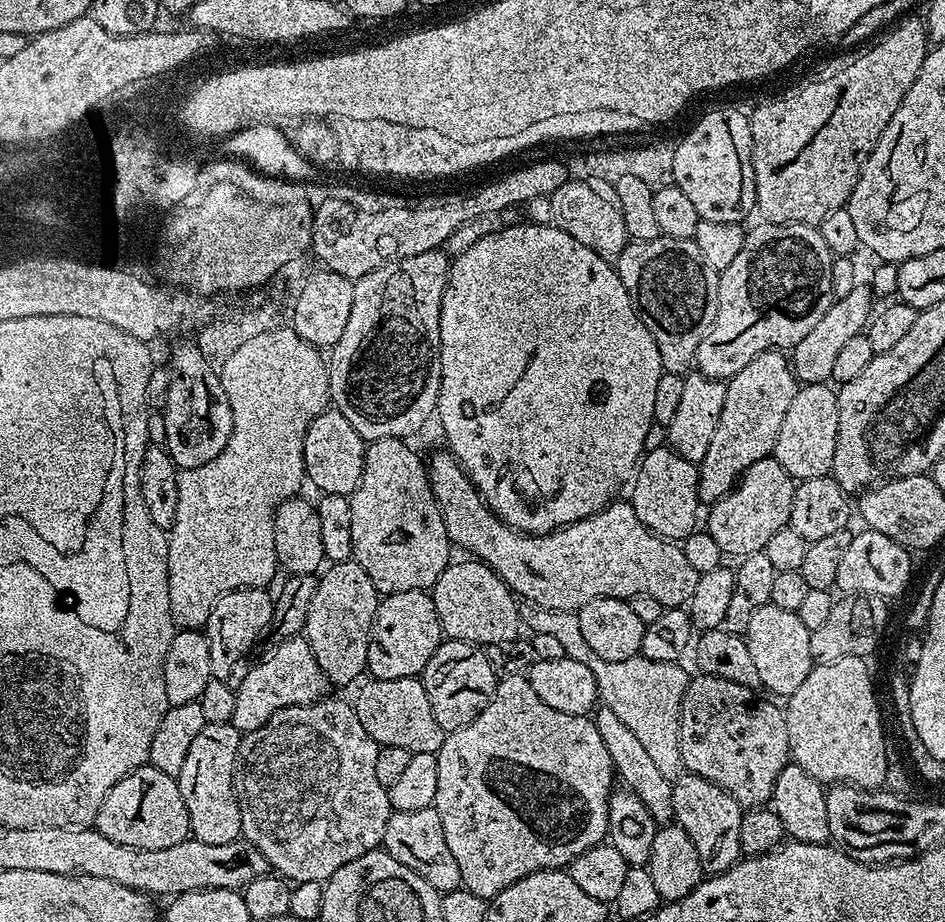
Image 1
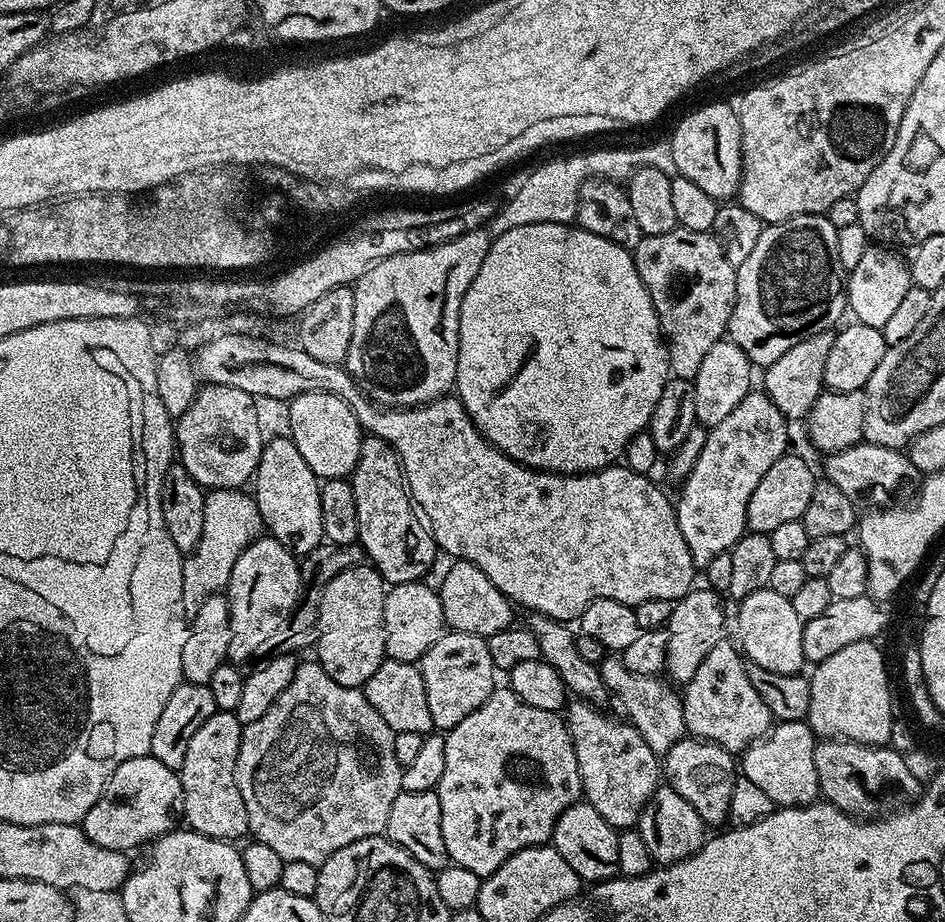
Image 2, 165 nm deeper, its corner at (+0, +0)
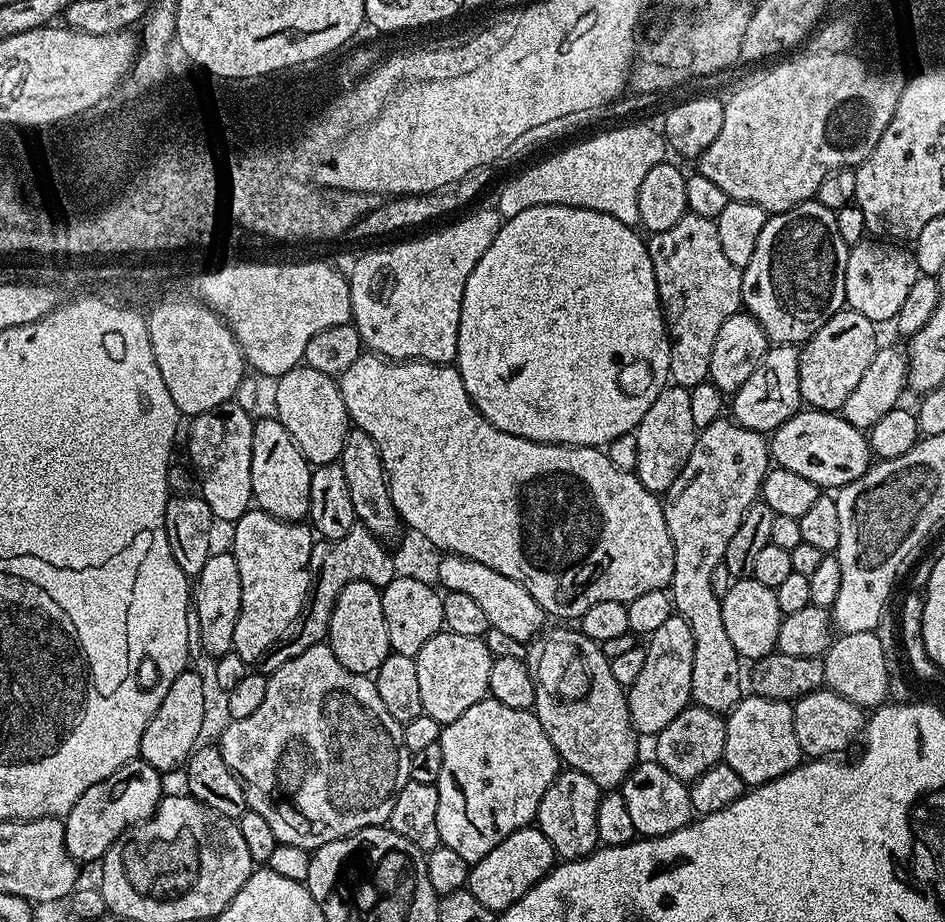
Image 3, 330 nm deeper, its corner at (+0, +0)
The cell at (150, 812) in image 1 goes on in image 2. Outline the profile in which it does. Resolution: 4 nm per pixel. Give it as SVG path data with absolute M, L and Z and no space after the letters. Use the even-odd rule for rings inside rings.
M149 754L130 758L114 770L98 802L84 816L82 827L90 842L128 854L131 848L147 845L173 831L183 811L184 795L177 769L162 766L158 758Z

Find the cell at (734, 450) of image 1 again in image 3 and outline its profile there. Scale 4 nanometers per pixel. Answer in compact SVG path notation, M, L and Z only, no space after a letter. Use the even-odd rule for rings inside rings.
M721 418L705 423L699 429L696 441L694 442L694 450L690 450L690 458L686 458L686 466L682 466L682 474L678 474L678 478L674 478L674 486L670 486L666 495L663 497L662 503L664 506L664 517L666 518L666 526L668 533L672 539L674 546L674 574L670 591L672 594L672 607L675 615L681 616L690 626L690 634L694 634L694 670L692 671L692 700L697 708L709 708L712 712L727 714L732 711L732 707L742 695L740 689L740 664L742 658L734 650L733 644L730 642L730 637L726 635L726 625L722 622L722 606L720 605L721 597L714 594L714 586L712 579L714 578L714 570L724 562L726 554L726 546L730 546L730 538L734 538L734 534L738 530L738 526L742 523L742 514L746 514L746 510L751 504L757 503L760 496L760 487L764 485L764 475L767 474L770 467L770 444L766 439L765 433L755 432L752 429L747 429L746 426L737 424L732 418Z

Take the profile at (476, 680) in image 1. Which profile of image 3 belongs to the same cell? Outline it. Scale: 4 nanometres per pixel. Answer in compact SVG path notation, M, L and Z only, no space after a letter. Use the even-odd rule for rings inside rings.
M441 630L422 646L414 659L418 666L418 690L424 715L442 726L454 722L454 718L462 718L470 706L489 695L490 666L494 657L481 637Z

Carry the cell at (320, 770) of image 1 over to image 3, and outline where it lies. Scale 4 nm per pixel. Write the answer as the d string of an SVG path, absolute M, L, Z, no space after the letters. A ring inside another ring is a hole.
M327 642L310 646L310 650L305 650L303 654L298 654L298 658L290 658L286 666L278 666L268 677L266 695L263 696L258 710L250 714L250 718L238 718L228 720L225 728L220 732L218 747L226 766L240 780L240 785L244 791L244 803L251 811L262 814L274 830L274 838L277 844L289 844L290 846L302 846L309 850L315 850L326 846L326 842L334 842L343 836L349 836L351 832L357 832L363 828L375 828L387 825L390 818L390 810L394 810L394 801L398 798L398 790L406 786L410 780L410 758L412 753L404 745L404 729L394 718L390 718L390 710L386 710L386 705L378 695L378 686L372 676L354 674L354 670L346 670L338 658L334 658L334 650Z

